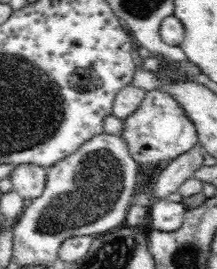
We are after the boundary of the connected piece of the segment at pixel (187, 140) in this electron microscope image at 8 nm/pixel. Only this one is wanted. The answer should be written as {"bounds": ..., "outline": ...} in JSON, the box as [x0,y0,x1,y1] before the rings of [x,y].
{"bounds":[120,89,199,171],"outline":[[[158,89],[145,92],[145,98],[140,107],[122,119],[120,135],[126,141],[128,153],[137,163],[139,171],[147,166],[161,171],[170,162],[174,162],[176,157],[199,144],[198,135],[188,115],[170,94]]]}

